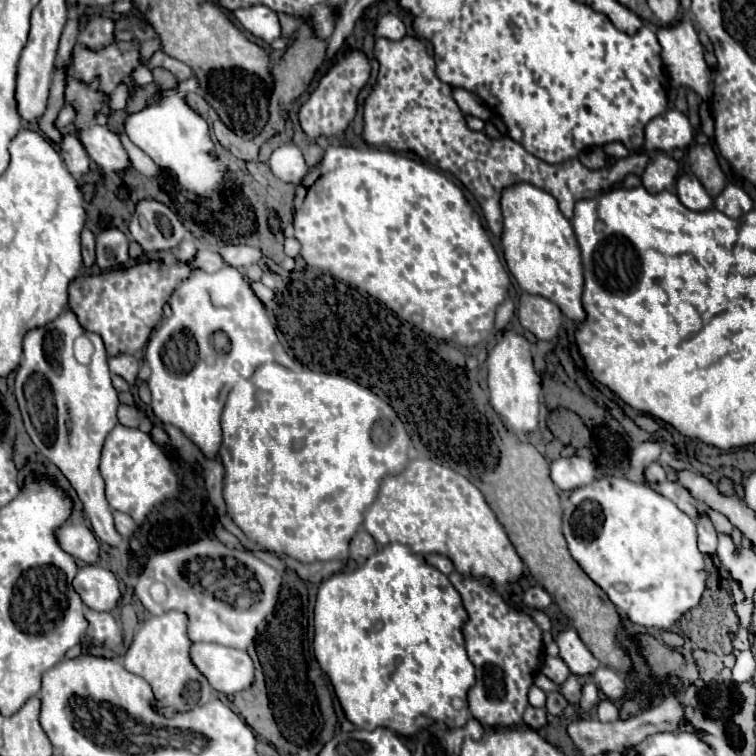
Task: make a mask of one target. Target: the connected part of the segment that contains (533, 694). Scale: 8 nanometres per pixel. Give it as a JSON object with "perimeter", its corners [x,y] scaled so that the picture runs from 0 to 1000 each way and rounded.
{"perimeter":[[[706,906],[706,909],[701,911],[701,917],[698,917],[698,930],[701,930],[704,935],[720,935],[720,930],[722,930],[722,917]]]}

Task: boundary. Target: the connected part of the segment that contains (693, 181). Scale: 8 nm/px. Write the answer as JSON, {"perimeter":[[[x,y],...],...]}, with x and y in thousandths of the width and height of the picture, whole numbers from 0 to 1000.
{"perimeter":[[[902,231],[894,245],[894,255],[899,266],[915,279],[937,279],[942,276],[942,263],[931,253],[929,242],[918,231]]]}

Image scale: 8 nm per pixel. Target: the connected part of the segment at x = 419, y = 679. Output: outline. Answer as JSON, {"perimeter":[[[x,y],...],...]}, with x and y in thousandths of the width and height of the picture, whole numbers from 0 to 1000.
{"perimeter":[[[513,718],[505,726],[500,726],[497,731],[492,731],[476,750],[471,750],[466,755],[442,758],[431,769],[426,769],[426,774],[421,779],[418,803],[415,803],[415,832],[418,832],[415,866],[426,882],[426,888],[437,896],[460,954],[466,954],[476,964],[495,967],[497,962],[511,962],[526,972],[540,975],[540,972],[550,970],[553,964],[571,959],[577,954],[587,954],[593,962],[614,962],[622,948],[616,917],[627,906],[627,880],[616,866],[614,843],[611,843],[611,824],[614,821],[616,821],[616,808],[611,803],[611,792],[608,792],[606,782],[598,776],[598,771],[593,769],[593,763],[587,758],[582,758],[577,750],[566,747],[561,734],[548,731],[542,724],[529,721],[529,718]]]}

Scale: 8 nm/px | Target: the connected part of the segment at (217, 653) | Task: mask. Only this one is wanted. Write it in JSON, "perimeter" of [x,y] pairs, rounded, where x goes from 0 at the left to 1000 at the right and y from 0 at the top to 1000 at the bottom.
{"perimeter":[[[257,851],[257,880],[272,893],[275,903],[294,919],[307,922],[336,903],[333,869],[310,856],[288,851]]]}

